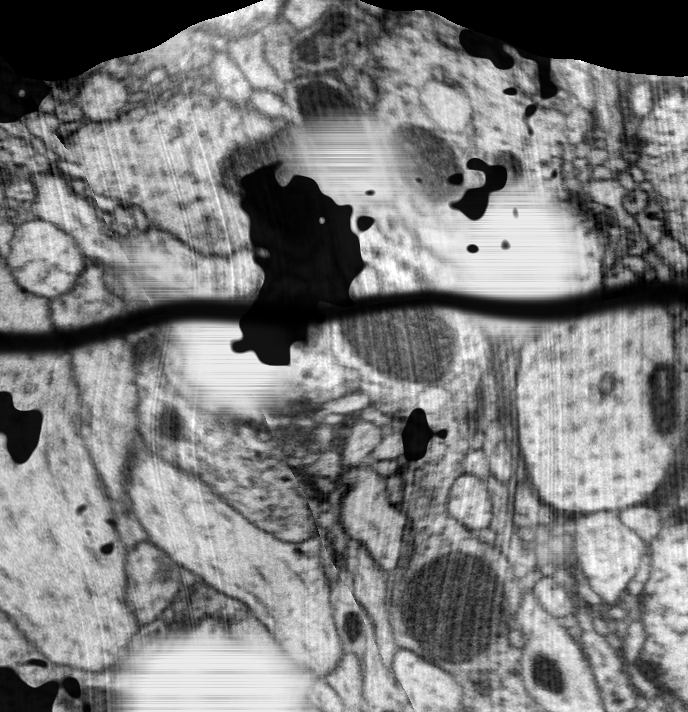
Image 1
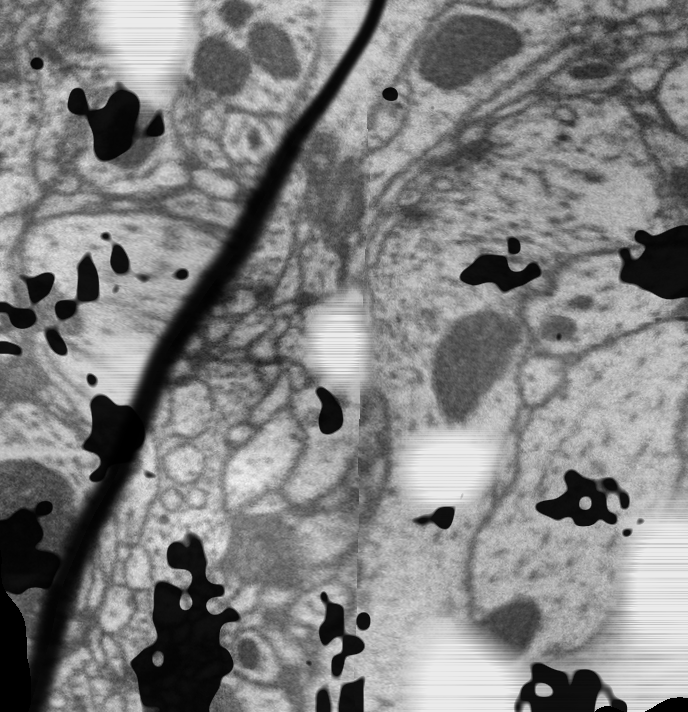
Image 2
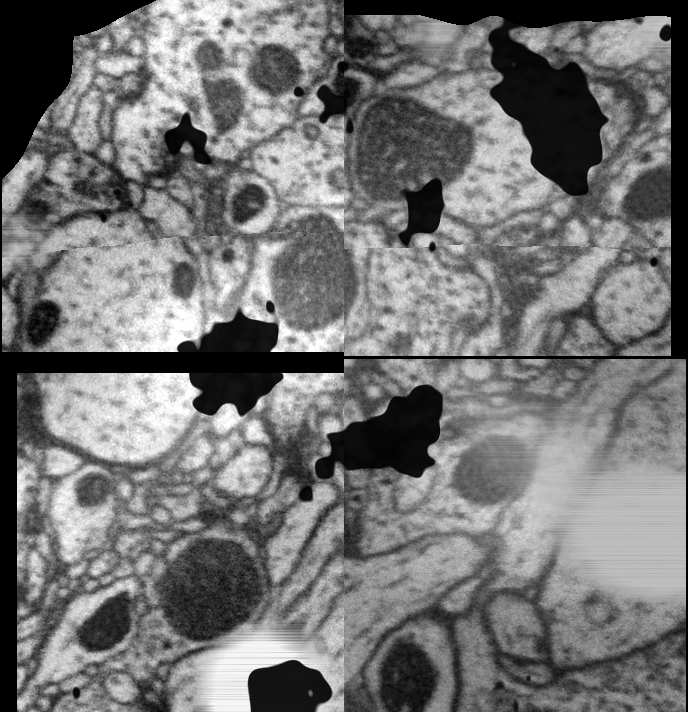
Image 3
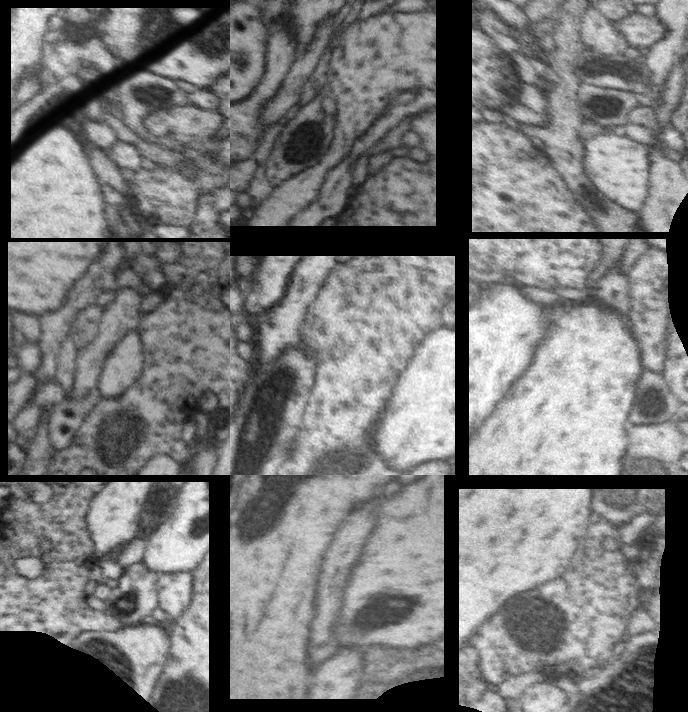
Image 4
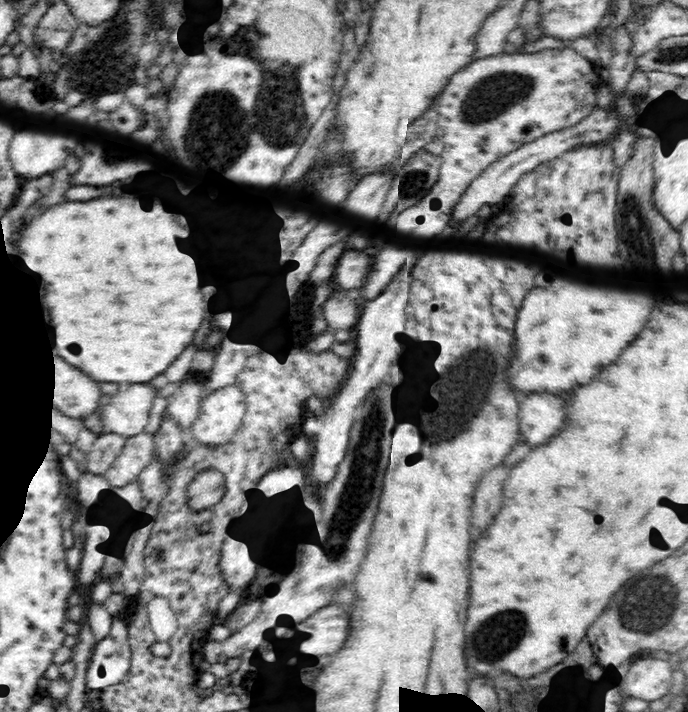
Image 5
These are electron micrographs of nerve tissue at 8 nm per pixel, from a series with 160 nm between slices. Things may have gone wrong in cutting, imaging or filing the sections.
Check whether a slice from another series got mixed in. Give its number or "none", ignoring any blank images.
none

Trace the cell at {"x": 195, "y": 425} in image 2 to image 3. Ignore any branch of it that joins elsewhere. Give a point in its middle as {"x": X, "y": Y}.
{"x": 243, "y": 477}

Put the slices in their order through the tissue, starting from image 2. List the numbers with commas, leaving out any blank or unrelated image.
2, 5, 4, 1, 3

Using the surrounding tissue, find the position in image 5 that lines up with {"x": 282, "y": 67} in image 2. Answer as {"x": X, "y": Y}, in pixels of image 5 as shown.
{"x": 287, "y": 148}

